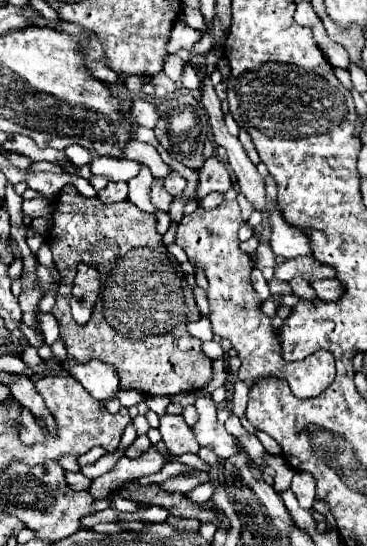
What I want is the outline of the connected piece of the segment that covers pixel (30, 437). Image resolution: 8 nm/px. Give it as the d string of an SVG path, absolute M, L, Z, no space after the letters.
M25 409L23 415L21 415L21 439L27 443L27 445L33 445L37 441L43 441L43 431L41 427L37 427L33 415Z

